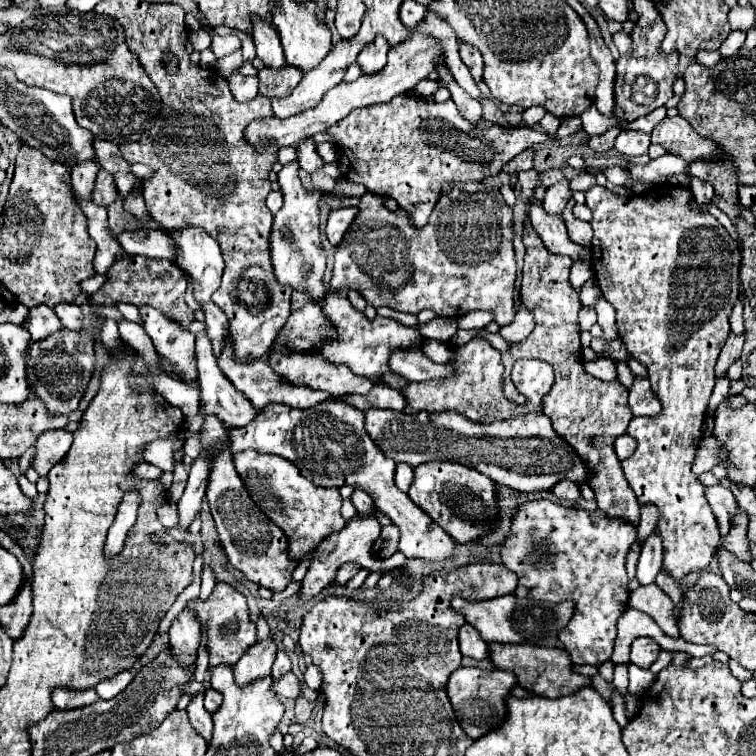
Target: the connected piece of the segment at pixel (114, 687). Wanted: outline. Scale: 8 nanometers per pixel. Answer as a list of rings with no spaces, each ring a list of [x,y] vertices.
[[[122,671],[122,673],[114,675],[114,679],[106,679],[106,681],[98,683],[96,693],[100,695],[100,699],[112,699],[112,697],[116,697],[132,681],[132,677],[134,675],[130,671]]]

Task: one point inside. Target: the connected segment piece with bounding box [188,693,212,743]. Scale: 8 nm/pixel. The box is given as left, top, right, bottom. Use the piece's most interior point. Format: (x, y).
(200, 718)

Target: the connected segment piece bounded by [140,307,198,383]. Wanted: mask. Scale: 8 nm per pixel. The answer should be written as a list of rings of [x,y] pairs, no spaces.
[[[140,307],[140,315],[144,331],[150,335],[158,355],[170,363],[172,371],[186,383],[198,381],[194,351],[196,337],[190,331],[182,331],[178,323],[170,323],[170,319],[166,319],[160,311],[154,311],[154,307]]]

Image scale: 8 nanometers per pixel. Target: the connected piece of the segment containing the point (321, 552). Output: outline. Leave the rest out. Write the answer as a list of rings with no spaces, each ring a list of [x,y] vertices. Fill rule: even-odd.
[[[368,515],[368,517],[352,517],[346,527],[334,535],[330,535],[330,539],[324,539],[316,551],[314,551],[314,557],[310,561],[310,567],[308,567],[308,573],[302,581],[302,587],[300,587],[300,601],[306,603],[310,599],[314,599],[318,593],[322,593],[328,585],[332,585],[334,577],[336,577],[336,571],[342,563],[346,561],[354,561],[358,563],[360,567],[366,567],[370,571],[378,571],[380,569],[380,563],[376,563],[372,557],[370,557],[370,549],[374,545],[374,541],[378,539],[380,535],[380,523],[376,519],[376,515]]]

